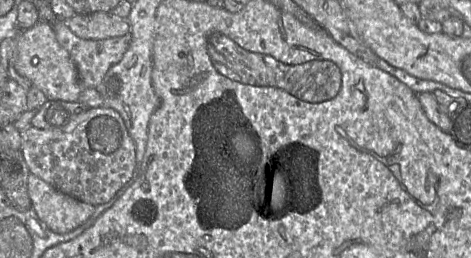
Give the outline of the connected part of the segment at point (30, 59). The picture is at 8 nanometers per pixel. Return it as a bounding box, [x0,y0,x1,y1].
[16,21,83,101]

